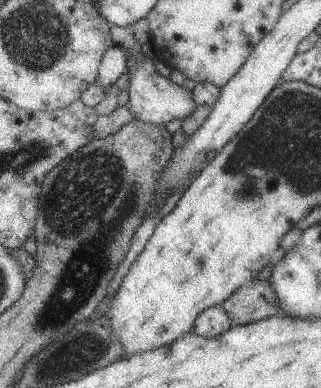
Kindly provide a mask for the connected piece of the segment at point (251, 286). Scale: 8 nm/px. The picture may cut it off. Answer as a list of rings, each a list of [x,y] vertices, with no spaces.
[[[254,279],[244,284],[225,299],[220,307],[231,319],[231,326],[243,326],[265,317],[283,315],[267,280]]]

